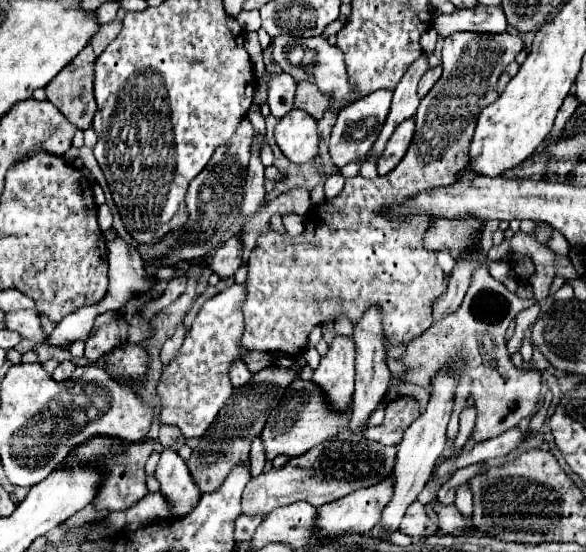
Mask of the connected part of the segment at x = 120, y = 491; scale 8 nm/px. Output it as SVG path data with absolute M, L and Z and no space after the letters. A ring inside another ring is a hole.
M96 436L88 442L84 442L82 446L74 448L74 452L66 458L66 462L74 462L74 460L100 460L104 464L104 484L100 486L98 496L94 498L94 506L98 510L110 510L110 512L118 512L118 510L128 510L130 506L134 506L138 500L142 500L148 490L146 490L146 474L144 474L144 464L148 460L148 456L154 450L154 442L118 442L118 438L110 438L110 436Z

